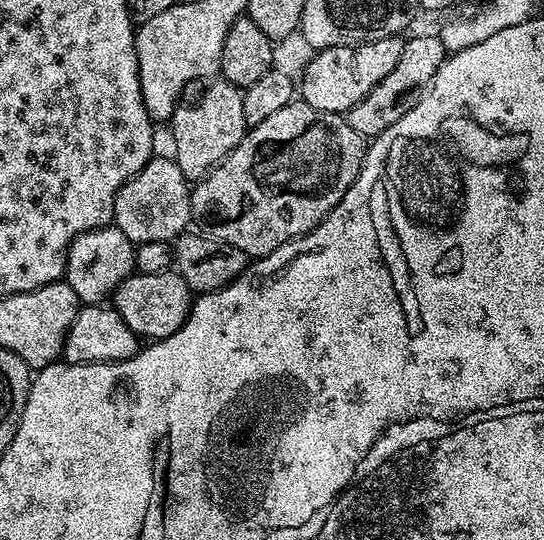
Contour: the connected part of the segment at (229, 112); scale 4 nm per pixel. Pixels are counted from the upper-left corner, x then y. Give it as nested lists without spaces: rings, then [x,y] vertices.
[[[213,80],[194,102],[178,105],[173,111],[173,151],[171,157],[179,164],[190,184],[206,178],[243,140],[246,124],[243,120],[243,90],[224,80]]]

